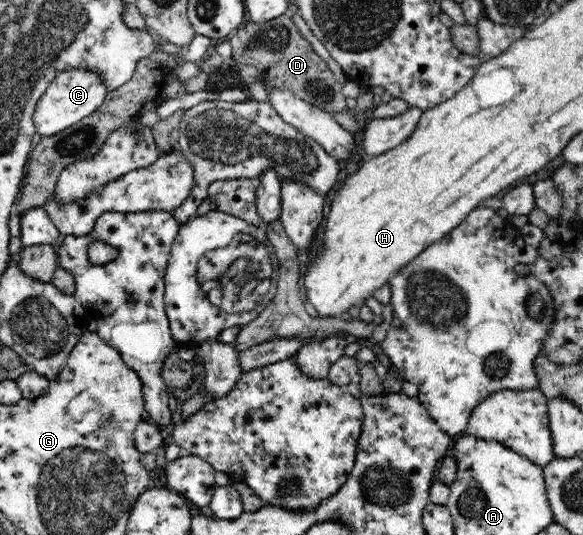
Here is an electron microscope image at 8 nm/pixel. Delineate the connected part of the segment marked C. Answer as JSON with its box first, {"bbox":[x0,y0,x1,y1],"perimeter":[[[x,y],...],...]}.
{"bbox":[32,68,108,137],"perimeter":[[[75,68],[75,70],[57,73],[53,82],[49,83],[45,94],[37,102],[32,116],[37,134],[42,137],[53,136],[77,124],[82,118],[88,117],[99,109],[99,106],[105,102],[108,92],[108,86],[105,86],[96,72]]]}

